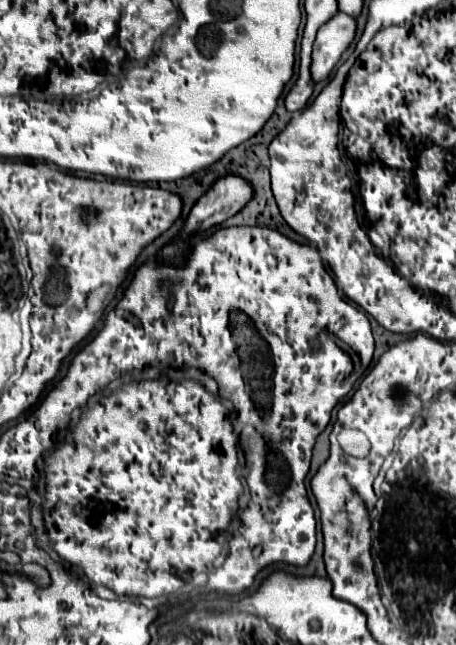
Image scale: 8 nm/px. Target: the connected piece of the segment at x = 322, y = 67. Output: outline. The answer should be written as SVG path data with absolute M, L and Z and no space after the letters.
M341 12L319 28L317 40L313 44L313 64L311 64L315 82L321 82L331 74L343 52L355 40L355 32L357 20Z

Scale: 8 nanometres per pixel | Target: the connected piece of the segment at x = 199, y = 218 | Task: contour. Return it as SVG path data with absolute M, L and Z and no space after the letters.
M227 174L219 178L193 206L183 228L183 236L225 222L235 216L241 206L247 206L253 200L253 194L253 184L241 176Z

